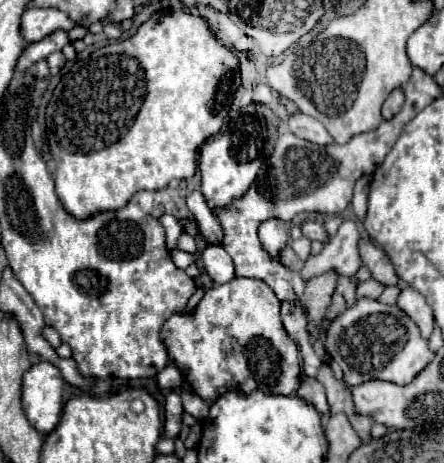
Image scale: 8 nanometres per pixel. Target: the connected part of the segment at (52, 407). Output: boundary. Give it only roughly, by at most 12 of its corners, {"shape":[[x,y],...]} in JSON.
{"shape":[[54,363],[24,373],[28,421],[50,433],[62,415],[64,379]]}

